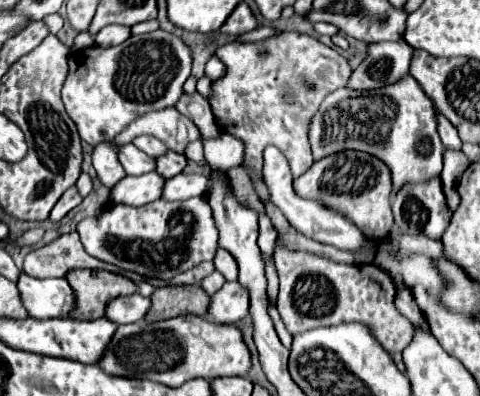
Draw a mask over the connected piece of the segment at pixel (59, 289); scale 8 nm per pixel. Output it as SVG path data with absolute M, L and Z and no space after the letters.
M22 274L18 288L28 314L36 320L68 318L76 308L76 296L66 278L38 280Z

